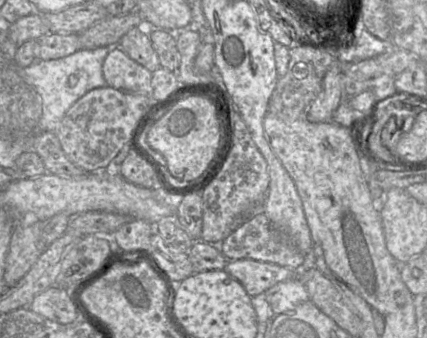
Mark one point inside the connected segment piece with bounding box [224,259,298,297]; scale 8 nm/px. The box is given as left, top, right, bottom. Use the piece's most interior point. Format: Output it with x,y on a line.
255,276

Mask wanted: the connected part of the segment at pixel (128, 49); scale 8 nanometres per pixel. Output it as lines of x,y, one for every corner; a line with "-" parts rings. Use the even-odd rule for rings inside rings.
133,27
125,33
117,46
150,72
154,72
160,67
158,55
152,46
149,35
143,33
138,27

